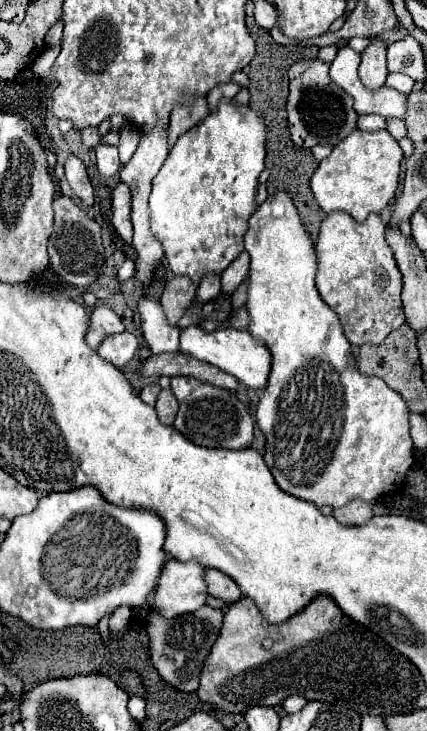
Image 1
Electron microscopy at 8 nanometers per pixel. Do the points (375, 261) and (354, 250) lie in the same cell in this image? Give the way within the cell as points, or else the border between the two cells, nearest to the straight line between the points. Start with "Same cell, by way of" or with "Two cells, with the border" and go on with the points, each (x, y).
Same cell, by way of (363, 263)

